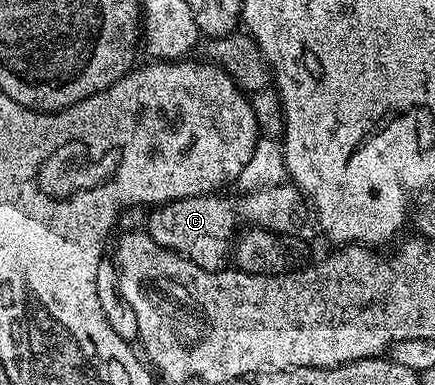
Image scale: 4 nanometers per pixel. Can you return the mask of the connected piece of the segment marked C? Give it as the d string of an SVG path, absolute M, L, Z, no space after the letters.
M293 182L243 193L243 196L199 194L163 203L155 207L158 209L144 224L145 231L150 233L151 240L194 261L196 266L209 272L221 272L231 263L232 245L243 226L267 228L269 232L279 232L282 236L298 236L312 224L311 205Z

